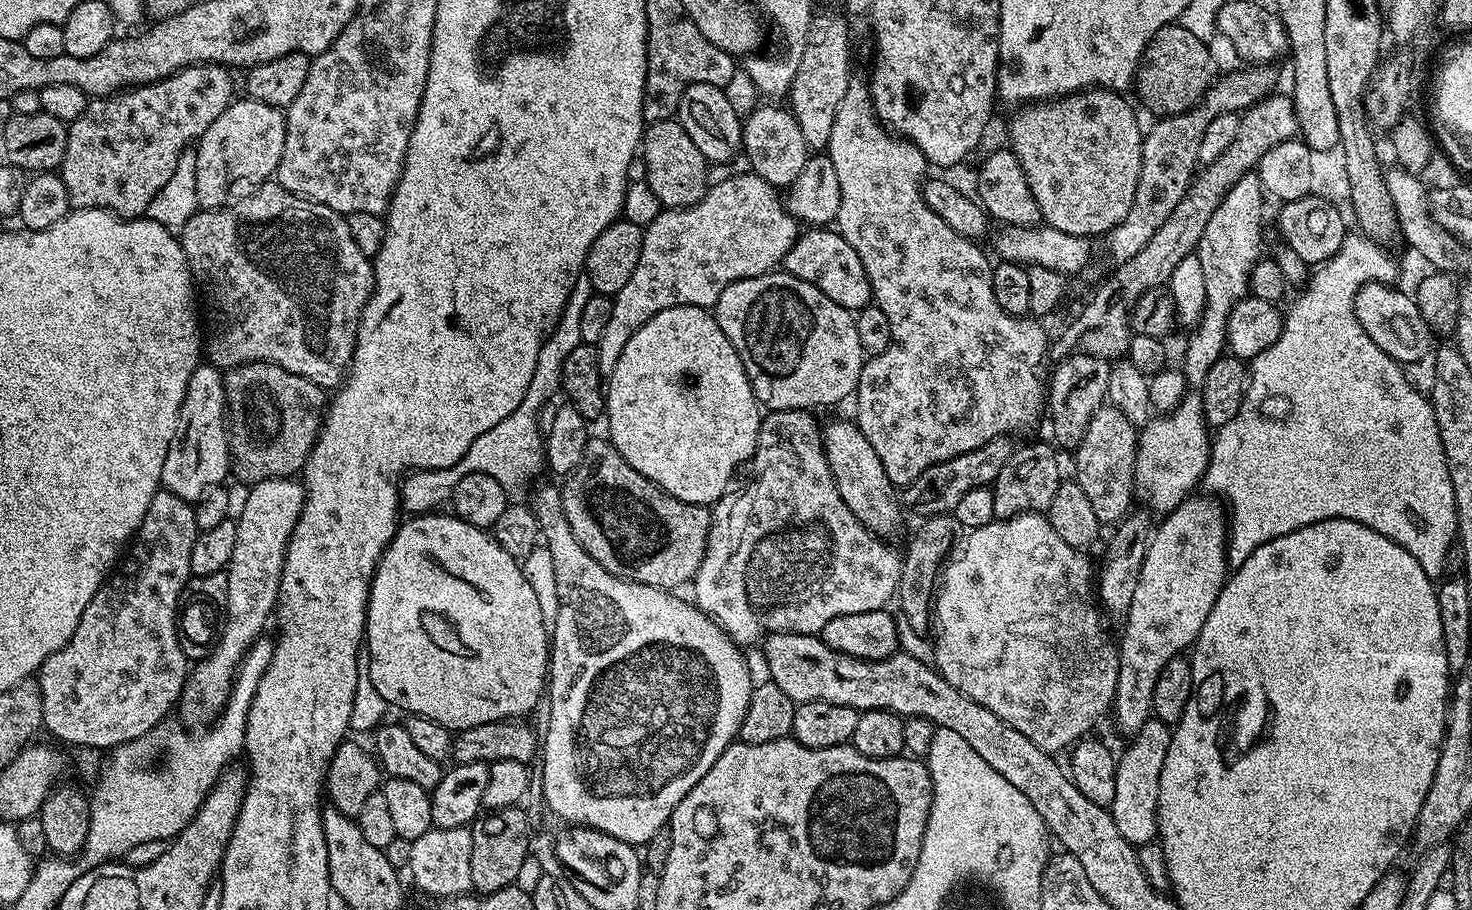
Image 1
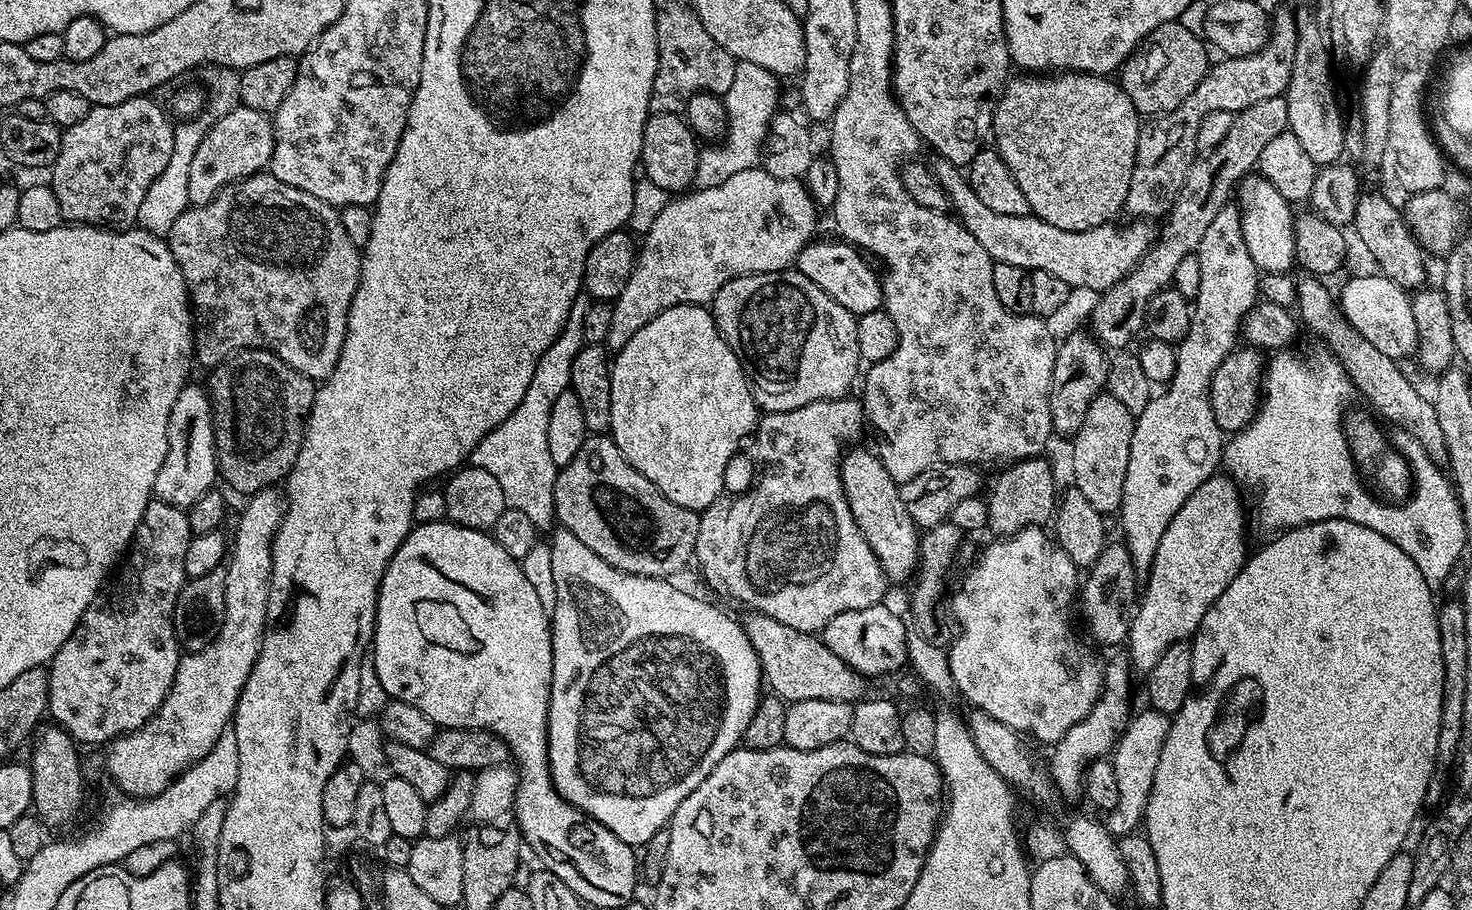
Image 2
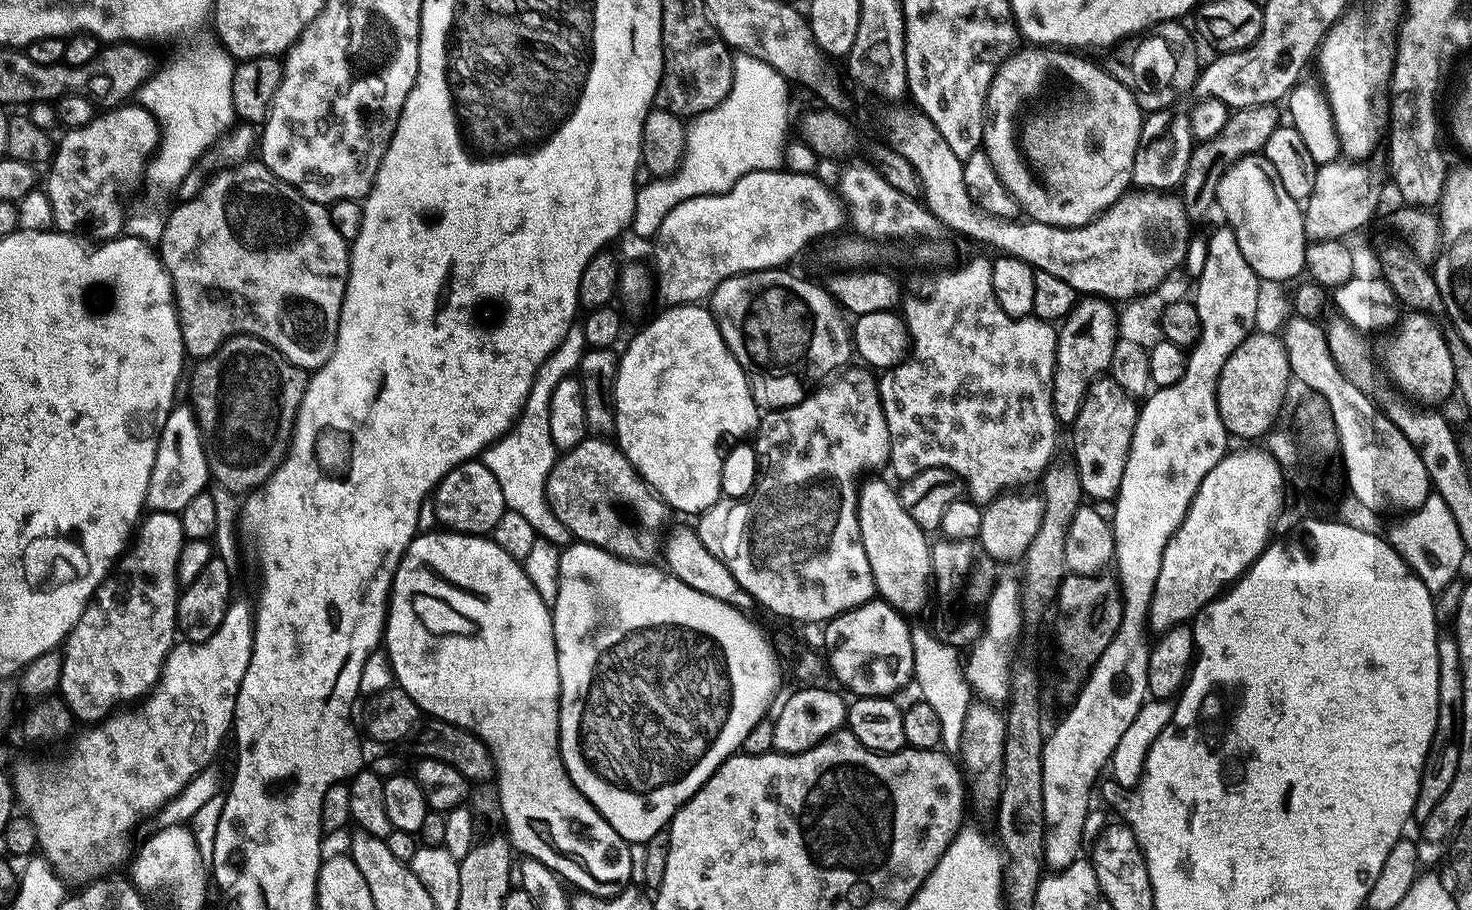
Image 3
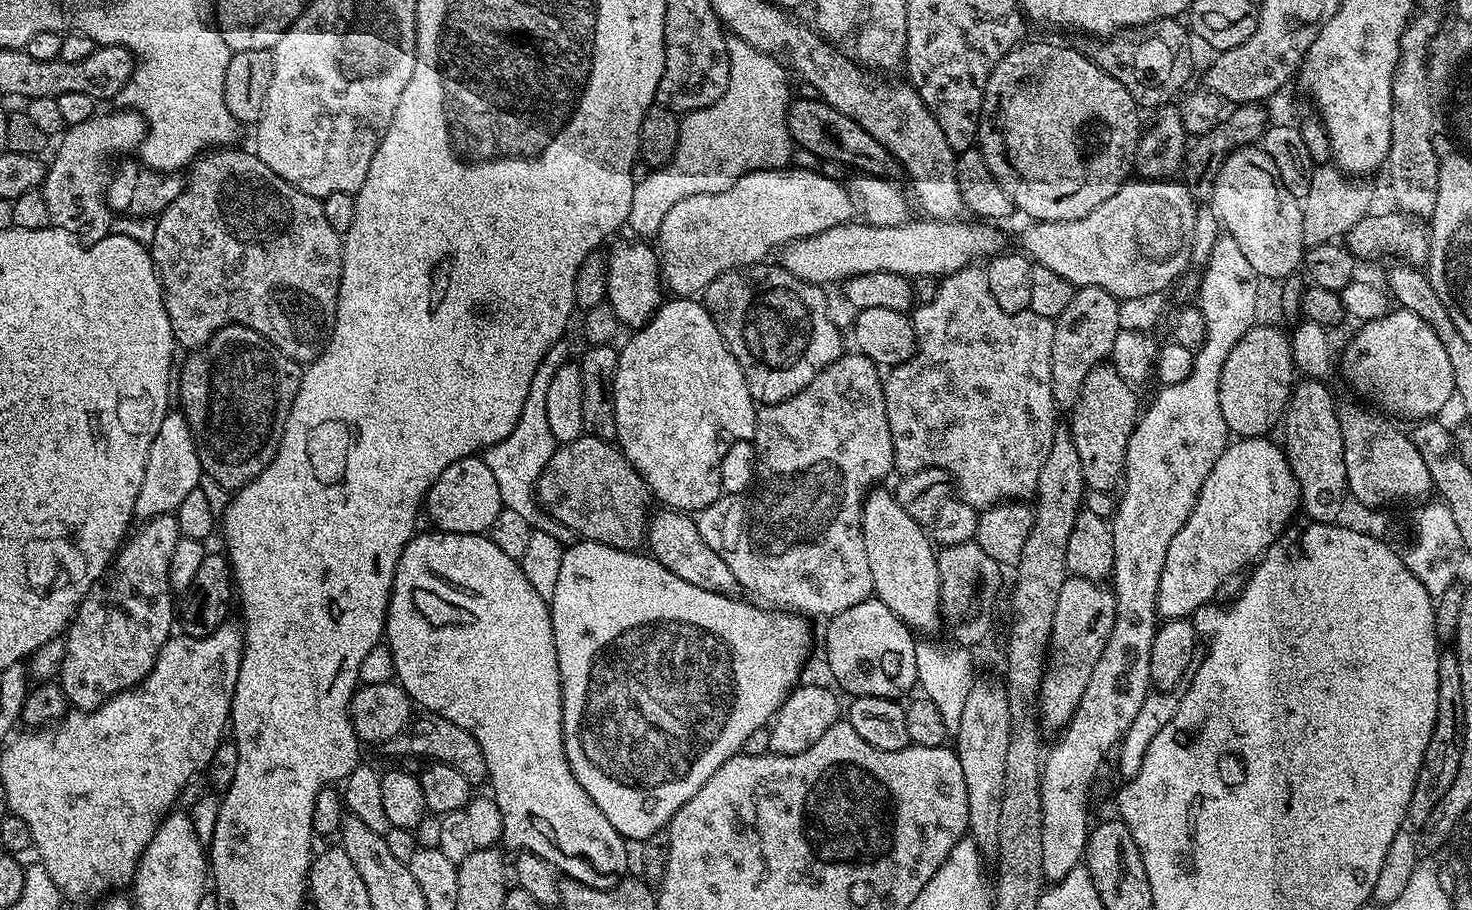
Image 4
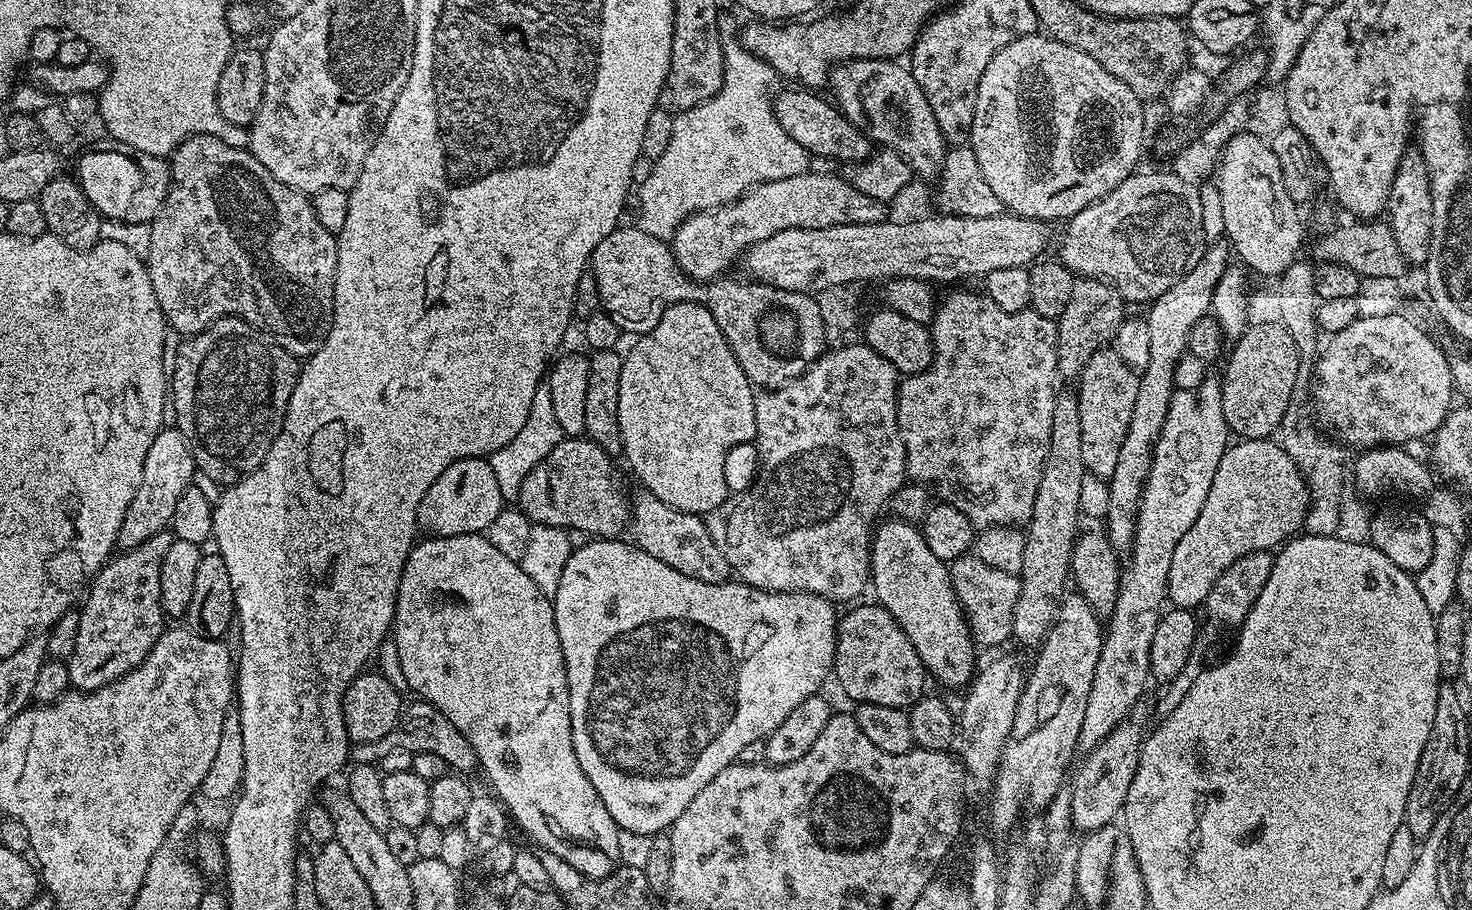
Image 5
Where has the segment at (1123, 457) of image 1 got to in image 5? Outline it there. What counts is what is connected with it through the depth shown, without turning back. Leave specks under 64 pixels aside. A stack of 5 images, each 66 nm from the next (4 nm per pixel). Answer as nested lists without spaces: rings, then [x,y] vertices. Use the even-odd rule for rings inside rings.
[[[1105,346],[1092,355],[1090,362],[1081,370],[1078,383],[1080,388],[1076,392],[1078,398],[1078,418],[1082,424],[1082,462],[1085,473],[1103,478],[1111,478],[1114,466],[1118,464],[1118,450],[1122,450],[1122,438],[1130,424],[1130,414],[1134,412],[1134,398],[1138,398],[1140,377],[1122,358],[1118,358],[1115,348]]]

